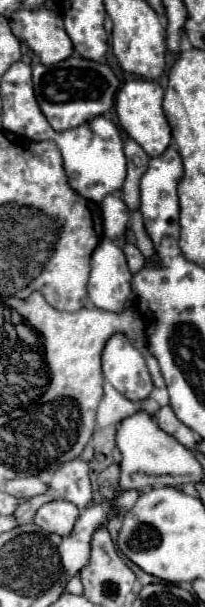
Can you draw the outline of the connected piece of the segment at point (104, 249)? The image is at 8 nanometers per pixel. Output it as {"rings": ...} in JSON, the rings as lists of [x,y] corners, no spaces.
{"rings":[[[103,238],[91,256],[91,276],[89,276],[89,300],[93,306],[109,312],[121,312],[125,300],[131,296],[131,280],[133,274],[127,268],[127,260],[123,250],[109,238]]]}

